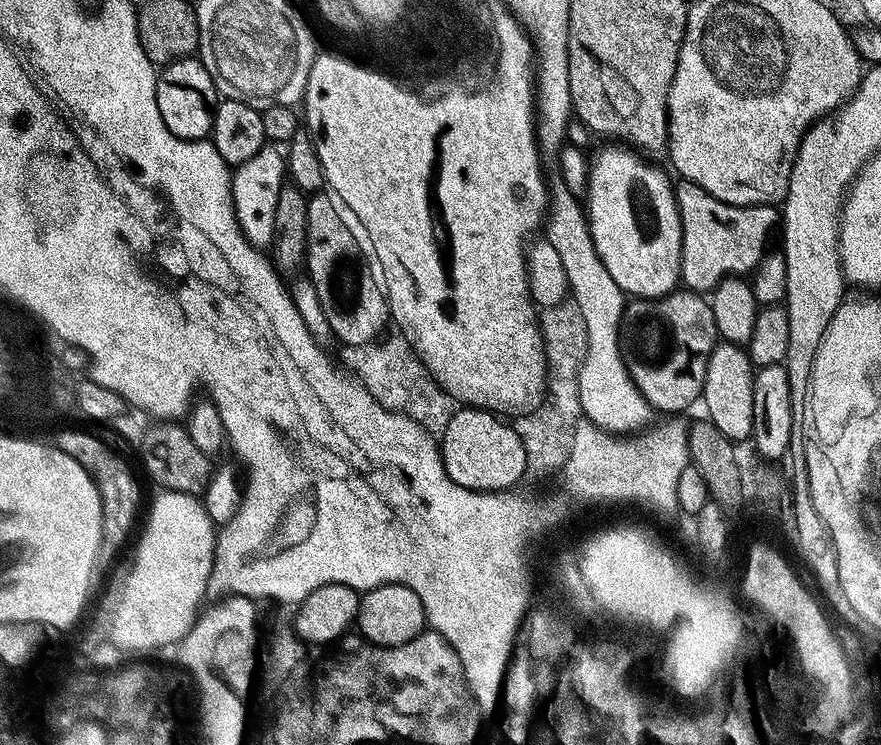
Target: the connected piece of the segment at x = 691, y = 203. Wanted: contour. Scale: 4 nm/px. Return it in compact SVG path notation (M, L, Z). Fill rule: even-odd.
M683 178L677 179L674 187L682 230L680 278L683 287L708 294L729 276L744 278L755 272L769 247L772 231L775 228L777 231L781 223L781 213L770 204L727 204Z

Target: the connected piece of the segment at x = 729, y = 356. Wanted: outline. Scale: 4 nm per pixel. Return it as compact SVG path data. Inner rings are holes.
M717 343L710 354L710 362L706 366L702 405L708 411L707 419L727 440L739 442L748 440L752 435L752 419L754 418L754 386L752 377L754 365L747 351L738 344Z

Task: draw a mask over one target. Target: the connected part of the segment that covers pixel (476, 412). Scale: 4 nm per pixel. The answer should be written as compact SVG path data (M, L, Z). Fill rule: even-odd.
M464 406L452 415L439 445L446 474L455 484L475 492L503 492L515 489L516 483L526 476L526 450L515 427L504 424L507 423L501 417L482 408Z

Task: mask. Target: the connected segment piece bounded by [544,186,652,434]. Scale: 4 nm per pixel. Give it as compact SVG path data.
M549 186L549 210L544 223L544 239L556 249L567 276L573 305L586 324L587 350L578 378L578 398L585 419L613 434L641 431L651 420L652 409L629 378L618 339L622 330L626 294L621 290L594 250L583 205L570 195L570 200L556 200L556 186Z

